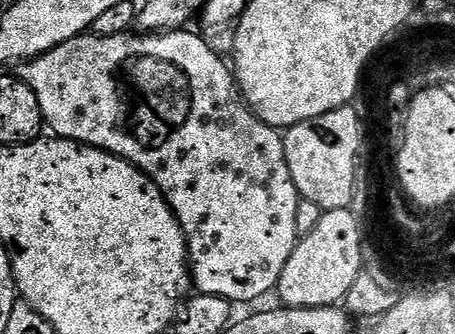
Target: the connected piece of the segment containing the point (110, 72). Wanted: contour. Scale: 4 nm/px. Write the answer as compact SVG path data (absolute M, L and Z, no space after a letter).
M165 30L155 34L139 34L140 36L75 36L72 40L62 42L54 50L37 56L35 60L21 63L18 75L26 82L26 86L30 86L30 90L34 90L38 106L44 115L44 123L50 132L52 128L53 137L89 144L92 148L101 148L111 156L121 156L123 160L129 160L142 169L155 182L158 190L162 190L184 231L185 242L188 244L190 280L197 293L214 295L231 302L256 300L279 285L282 270L286 262L290 262L290 254L296 249L298 237L294 218L298 214L298 202L301 200L300 189L294 186L294 178L290 178L290 166L286 166L283 135L256 117L237 85L233 69L224 65L223 58L198 33L188 31Z

